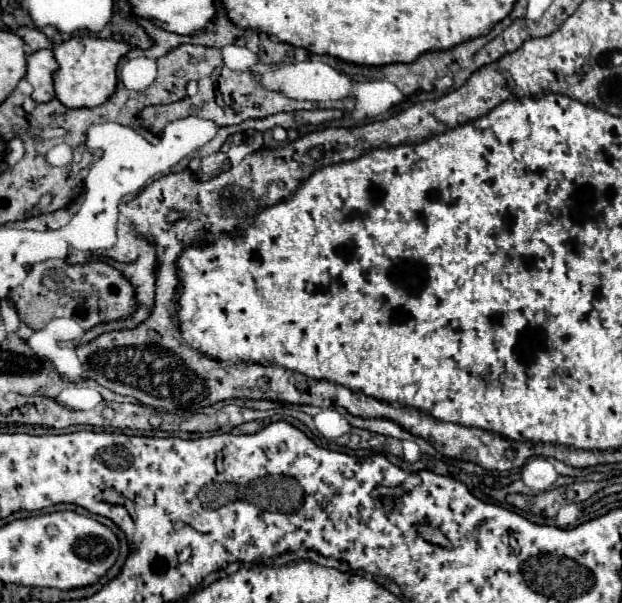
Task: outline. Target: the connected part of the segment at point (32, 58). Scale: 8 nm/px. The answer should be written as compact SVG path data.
M36 50L34 54L28 56L26 80L34 88L32 98L36 102L48 102L54 98L54 84L52 84L54 70L56 70L56 60L52 56L52 50Z

